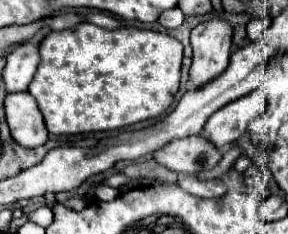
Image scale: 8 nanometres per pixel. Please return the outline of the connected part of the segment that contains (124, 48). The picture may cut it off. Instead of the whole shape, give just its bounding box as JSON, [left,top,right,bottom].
[28,22,182,134]

